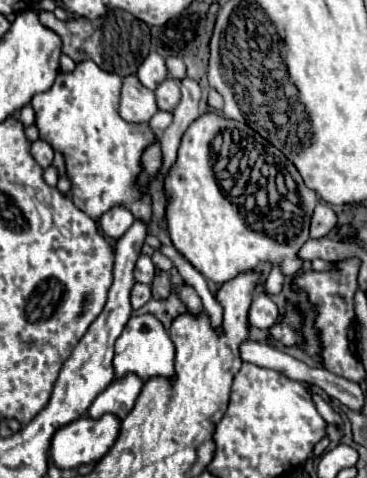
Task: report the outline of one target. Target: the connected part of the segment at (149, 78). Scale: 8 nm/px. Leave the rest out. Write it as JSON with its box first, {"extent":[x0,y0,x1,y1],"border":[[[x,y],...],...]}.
{"extent":[137,52,167,90],"border":[[[151,52],[151,54],[143,60],[143,64],[139,66],[137,78],[139,78],[139,82],[141,82],[145,88],[155,90],[155,88],[167,78],[165,60],[163,60],[159,54]]]}

